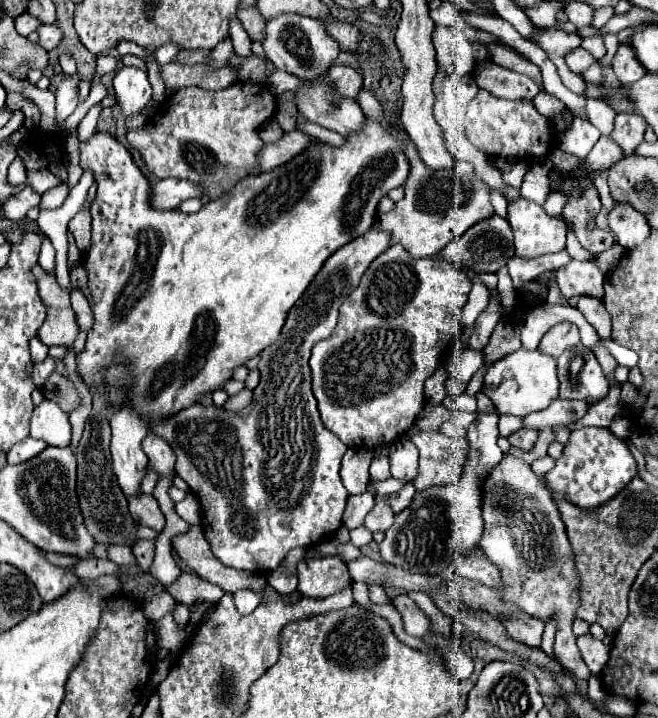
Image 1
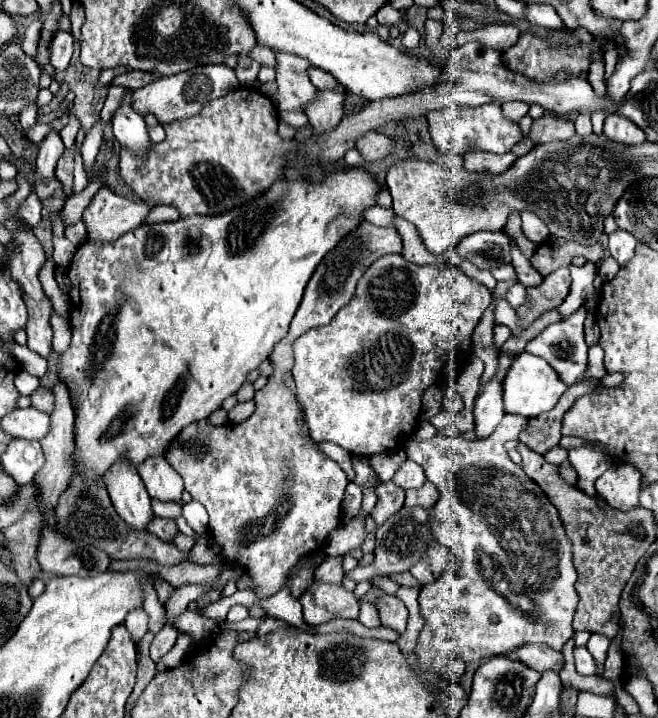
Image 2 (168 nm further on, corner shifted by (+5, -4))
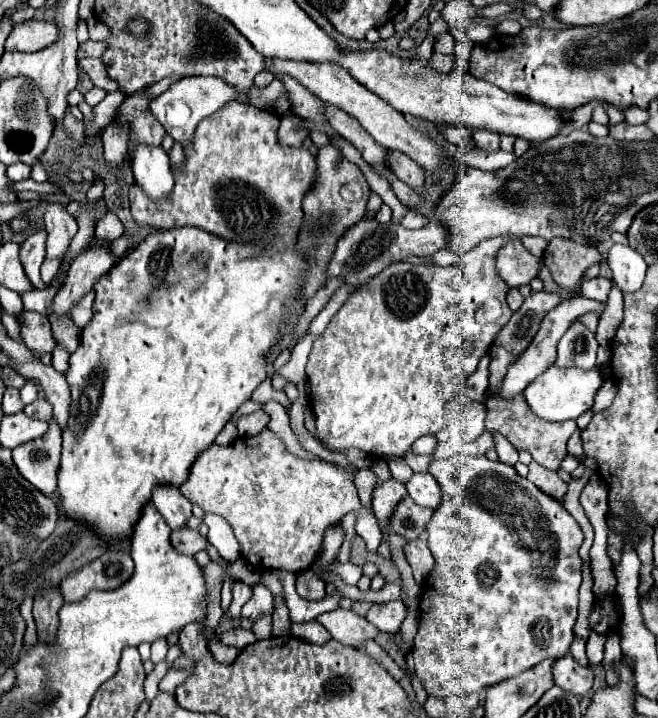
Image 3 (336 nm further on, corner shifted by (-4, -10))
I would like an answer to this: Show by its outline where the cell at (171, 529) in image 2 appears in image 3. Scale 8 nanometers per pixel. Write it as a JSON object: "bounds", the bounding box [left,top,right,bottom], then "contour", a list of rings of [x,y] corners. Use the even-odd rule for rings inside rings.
{"bounds":[172,528,208,556],"contour":[[[182,528],[182,530],[174,530],[172,536],[172,546],[180,552],[180,554],[186,554],[186,556],[194,556],[196,552],[200,550],[206,550],[208,548],[208,538],[200,536],[198,530],[190,530],[190,528]]]}

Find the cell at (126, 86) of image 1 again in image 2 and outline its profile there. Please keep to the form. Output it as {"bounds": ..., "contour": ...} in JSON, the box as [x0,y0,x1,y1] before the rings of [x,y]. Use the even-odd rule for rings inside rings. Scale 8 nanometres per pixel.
{"bounds":[111,88,151,156],"contour":[[[127,88],[127,96],[123,96],[117,112],[113,112],[111,118],[113,134],[121,142],[121,146],[127,146],[135,154],[143,156],[149,150],[151,140],[147,136],[147,126],[143,116],[139,116],[139,112],[131,108],[131,98],[133,98],[133,90]]]}

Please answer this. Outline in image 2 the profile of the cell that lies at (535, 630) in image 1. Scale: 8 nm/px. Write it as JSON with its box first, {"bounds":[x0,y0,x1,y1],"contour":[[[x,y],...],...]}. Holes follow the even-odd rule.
{"bounds":[515,644,563,672],"contour":[[[529,644],[527,648],[517,648],[515,652],[517,652],[519,660],[533,670],[559,672],[563,668],[563,654],[547,648],[547,644]]]}

